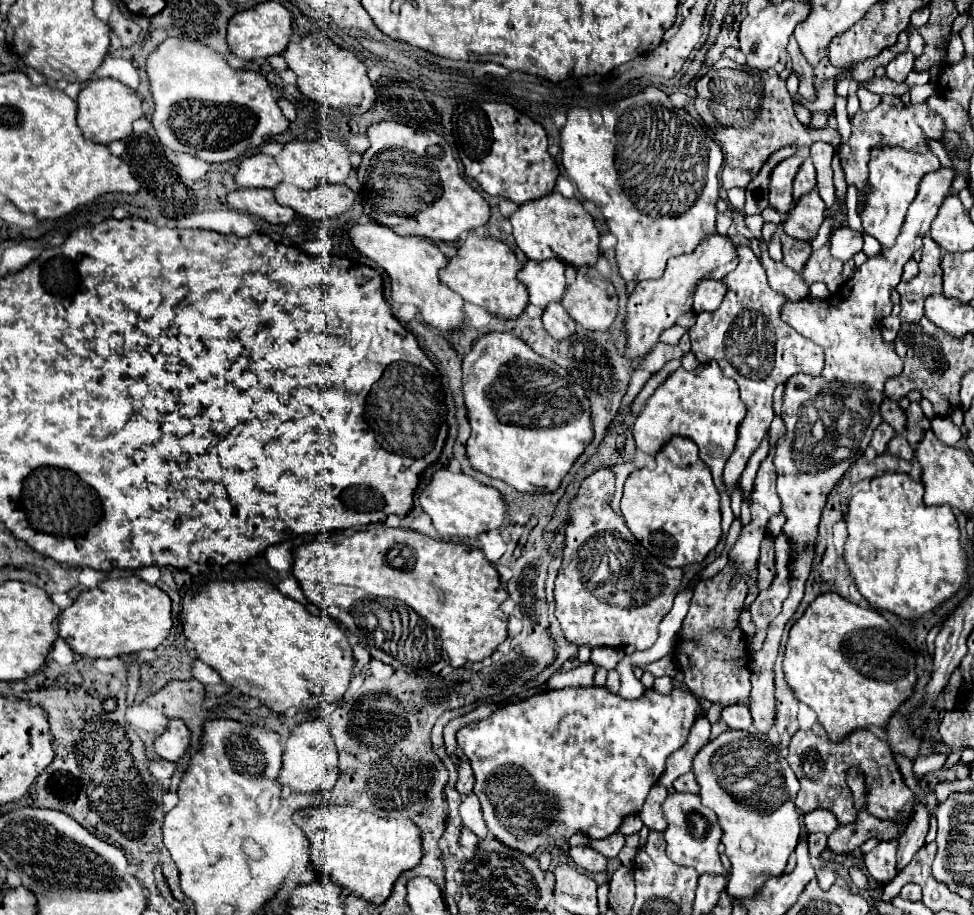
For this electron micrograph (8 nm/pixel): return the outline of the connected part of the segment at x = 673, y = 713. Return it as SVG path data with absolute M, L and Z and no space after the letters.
M588 686L588 688L564 688L564 690L552 690L552 692L540 692L536 696L530 696L526 700L518 700L514 704L508 704L506 708L502 710L496 710L492 712L486 720L480 720L480 722L474 722L474 724L468 724L464 728L458 730L456 734L456 740L458 740L458 746L464 750L464 754L470 758L470 764L472 764L472 770L474 770L474 794L478 796L480 800L480 806L482 806L482 814L484 814L484 822L486 822L486 828L490 832L490 836L494 836L498 842L502 842L504 846L516 850L516 852L524 852L528 856L534 856L536 850L544 848L544 850L550 850L550 848L558 848L560 852L568 852L570 846L568 846L568 840L582 832L590 838L608 838L610 834L614 834L622 820L630 814L638 814L642 810L642 804L650 792L650 788L654 784L658 784L662 772L664 772L664 766L666 766L666 758L678 750L680 746L684 746L688 734L690 734L690 728L692 724L696 722L698 716L702 716L702 706L698 702L698 698L690 692L690 690L684 690L684 688L674 688L670 694L658 694L656 690L646 690L640 698L636 700L624 700L620 698L618 694L612 694L610 690L602 688L602 686Z

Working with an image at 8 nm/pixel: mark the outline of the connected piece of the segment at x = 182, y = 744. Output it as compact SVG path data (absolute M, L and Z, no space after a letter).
M172 720L168 730L154 742L156 754L170 762L178 762L186 754L188 746L190 746L190 730L182 720Z

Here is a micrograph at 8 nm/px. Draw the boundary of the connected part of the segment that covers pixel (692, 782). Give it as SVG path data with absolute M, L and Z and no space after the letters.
M692 772L682 774L682 776L674 782L674 788L676 788L678 792L692 792L692 794L698 794L698 792L700 792L700 786L696 784L696 778L694 778Z

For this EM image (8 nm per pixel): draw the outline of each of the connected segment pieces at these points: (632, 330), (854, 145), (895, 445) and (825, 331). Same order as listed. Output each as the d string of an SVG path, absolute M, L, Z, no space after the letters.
M718 232L712 236L706 236L694 252L676 256L668 260L668 266L664 274L656 280L646 280L638 282L634 292L630 294L628 300L628 314L626 314L626 332L628 332L628 344L626 344L626 356L630 358L640 358L646 356L658 342L658 336L676 324L676 318L686 314L692 308L692 296L700 280L704 278L724 278L732 268L736 268L736 244Z
M882 96L880 104L872 112L858 112L852 118L852 136L846 144L838 148L840 166L844 170L846 184L852 184L858 188L858 196L864 196L868 192L868 156L872 148L878 146L902 146L908 152L920 152L920 148L930 150L928 140L936 140L944 144L944 118L936 112L928 112L928 104L904 104L896 96Z
M898 434L898 436L894 436L890 440L888 452L894 454L894 456L898 456L898 458L904 458L904 460L912 460L914 458L914 448L910 446L910 442L902 434Z
M940 168L938 172L924 176L918 196L908 208L904 228L900 228L896 244L892 248L882 246L882 256L868 258L832 296L824 300L808 296L800 302L786 302L782 308L782 318L786 324L790 324L796 332L814 344L824 346L826 366L820 376L808 376L802 372L790 376L782 396L780 418L784 420L786 432L780 436L780 440L776 440L774 466L778 474L778 496L782 500L782 512L788 518L784 532L790 538L794 560L790 594L782 604L782 612L768 626L764 648L756 652L750 662L750 712L758 732L768 732L774 724L774 660L778 656L784 624L792 618L804 596L804 584L810 574L814 540L818 534L818 522L826 504L826 496L870 444L874 428L882 422L880 404L884 400L884 384L888 378L902 372L902 360L894 352L894 342L882 340L882 320L892 312L890 292L900 282L904 264L916 250L922 248L922 238L928 236L930 224L936 218L954 176L956 174L948 168Z

